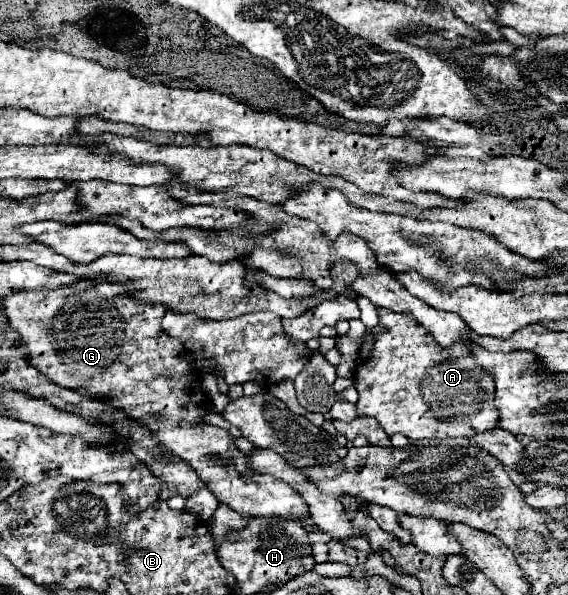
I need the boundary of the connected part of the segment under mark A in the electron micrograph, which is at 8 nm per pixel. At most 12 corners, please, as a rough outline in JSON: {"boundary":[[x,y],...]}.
{"boundary":[[379,308],[357,416],[411,440],[497,426],[493,378]]}

